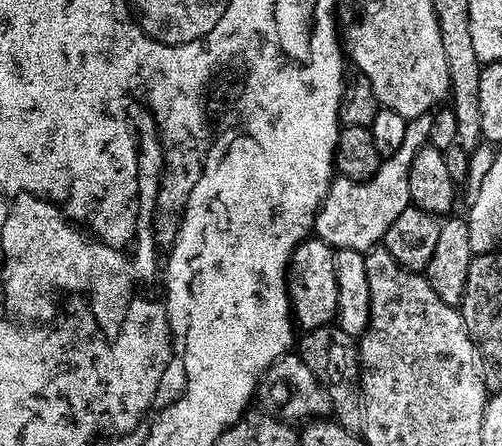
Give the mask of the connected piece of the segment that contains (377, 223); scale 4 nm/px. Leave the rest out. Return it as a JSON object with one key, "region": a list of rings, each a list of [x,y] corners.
{"region":[[[431,113],[411,117],[402,145],[392,157],[381,161],[372,178],[364,182],[341,176],[333,179],[328,186],[328,193],[324,195],[324,203],[316,211],[314,232],[319,239],[325,240],[333,250],[354,249],[362,253],[367,253],[369,249],[381,243],[394,219],[411,205],[409,166],[418,150],[428,144],[432,121]]]}

